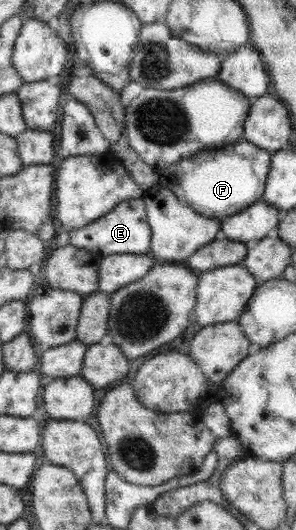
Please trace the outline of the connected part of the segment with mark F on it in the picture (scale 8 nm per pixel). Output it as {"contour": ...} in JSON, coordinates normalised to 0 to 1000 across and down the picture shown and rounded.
{"contour":[[[818,264],[787,272],[780,291],[740,291],[720,306],[747,313],[747,321],[713,321],[713,306],[686,302],[659,321],[639,321],[611,332],[611,381],[699,411],[760,411],[814,400],[858,381],[882,377],[895,362],[902,332],[912,317],[916,287],[889,283],[845,268]]]}

